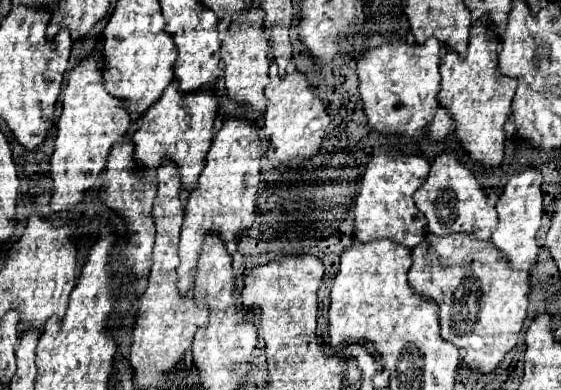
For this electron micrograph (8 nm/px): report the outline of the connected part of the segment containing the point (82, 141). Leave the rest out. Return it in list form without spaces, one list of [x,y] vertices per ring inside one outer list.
[[[90,56],[82,60],[70,74],[68,74],[68,84],[64,88],[64,104],[62,104],[62,116],[56,124],[58,134],[56,134],[56,150],[50,158],[50,176],[54,180],[54,190],[52,190],[52,200],[50,208],[54,214],[60,214],[64,210],[74,210],[86,196],[88,190],[92,190],[96,178],[106,166],[108,154],[112,146],[128,132],[130,126],[130,114],[122,108],[122,102],[118,98],[112,98],[102,84],[102,60],[98,56]]]

